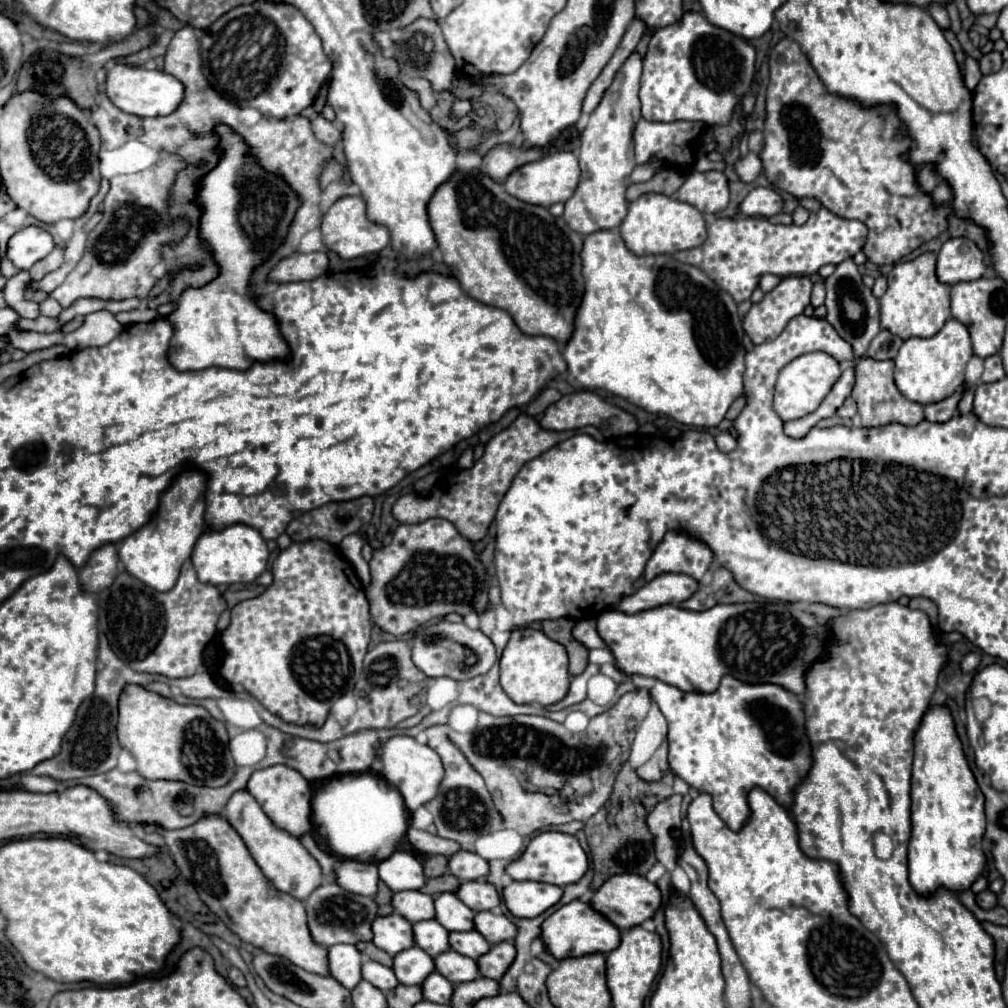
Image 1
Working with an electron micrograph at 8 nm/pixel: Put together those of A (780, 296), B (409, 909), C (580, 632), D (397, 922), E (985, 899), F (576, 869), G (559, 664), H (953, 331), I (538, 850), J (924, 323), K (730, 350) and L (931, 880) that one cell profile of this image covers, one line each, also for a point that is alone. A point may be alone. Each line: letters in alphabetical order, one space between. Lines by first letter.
A
B
C
D
E
F I
G
H
J
K
L

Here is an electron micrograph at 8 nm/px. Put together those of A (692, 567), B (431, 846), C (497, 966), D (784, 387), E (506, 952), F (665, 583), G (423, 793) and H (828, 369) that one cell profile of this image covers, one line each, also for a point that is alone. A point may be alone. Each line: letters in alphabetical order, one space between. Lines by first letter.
A
B
C E
D H
F
G

